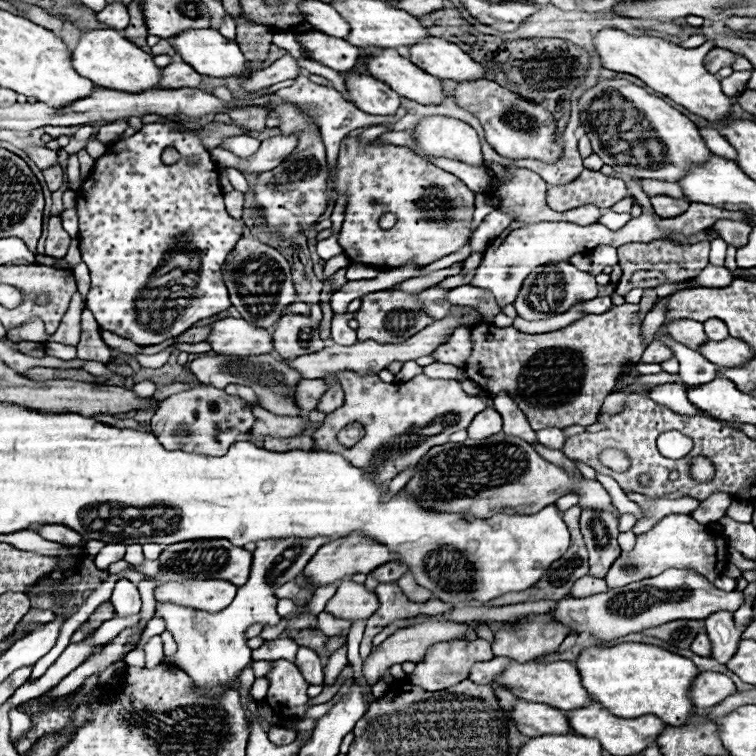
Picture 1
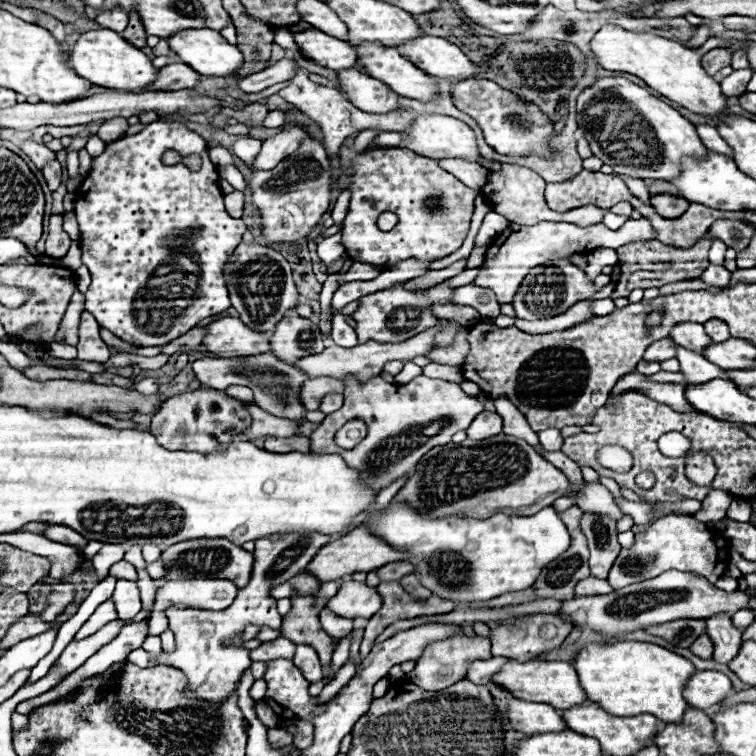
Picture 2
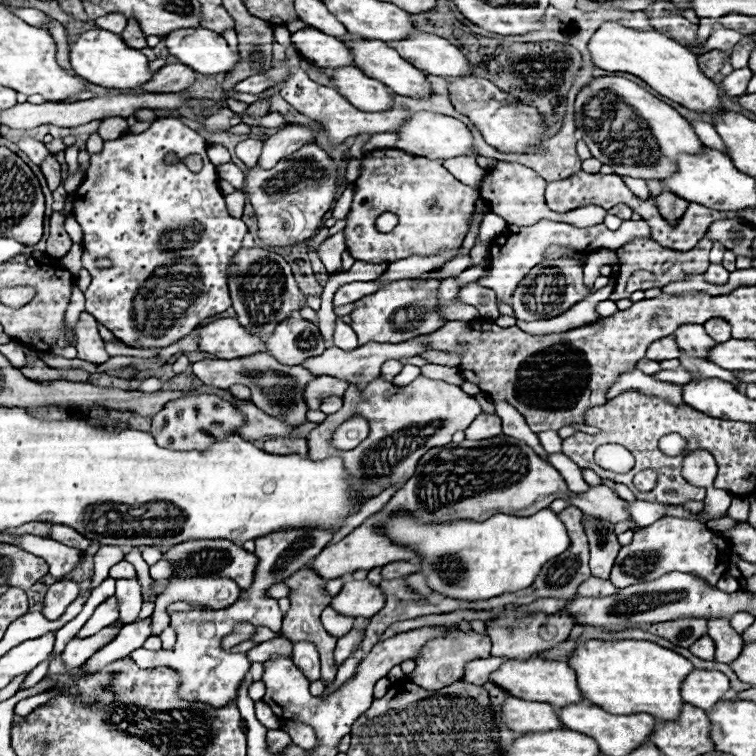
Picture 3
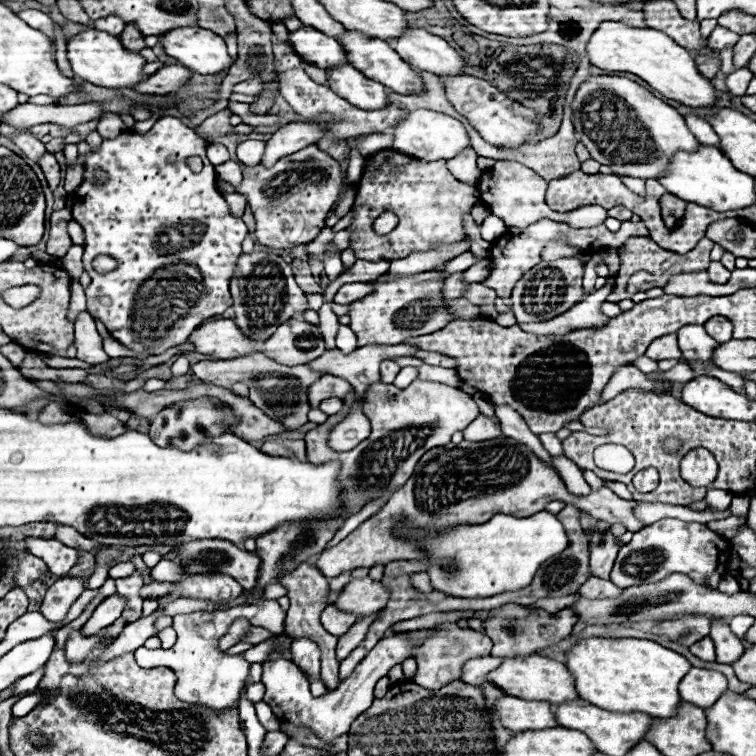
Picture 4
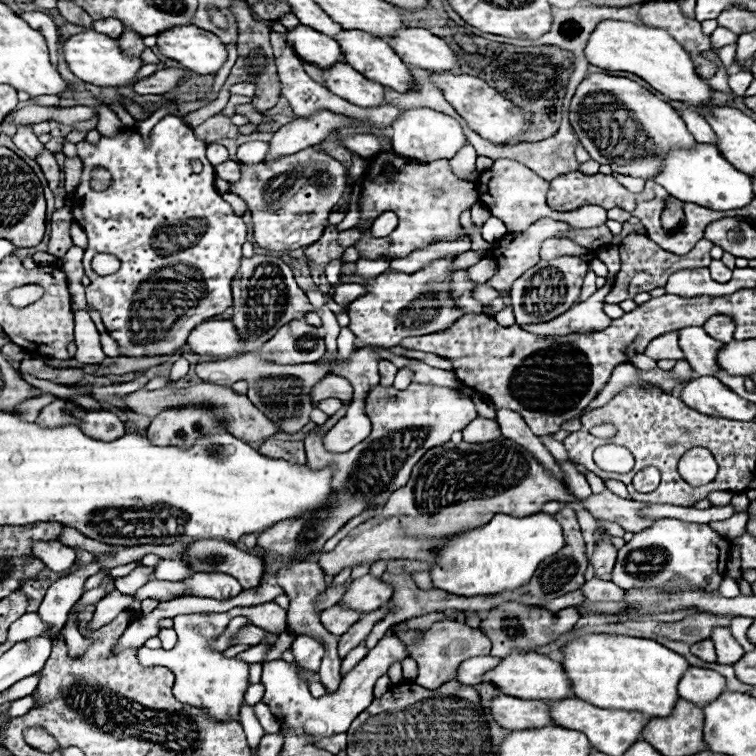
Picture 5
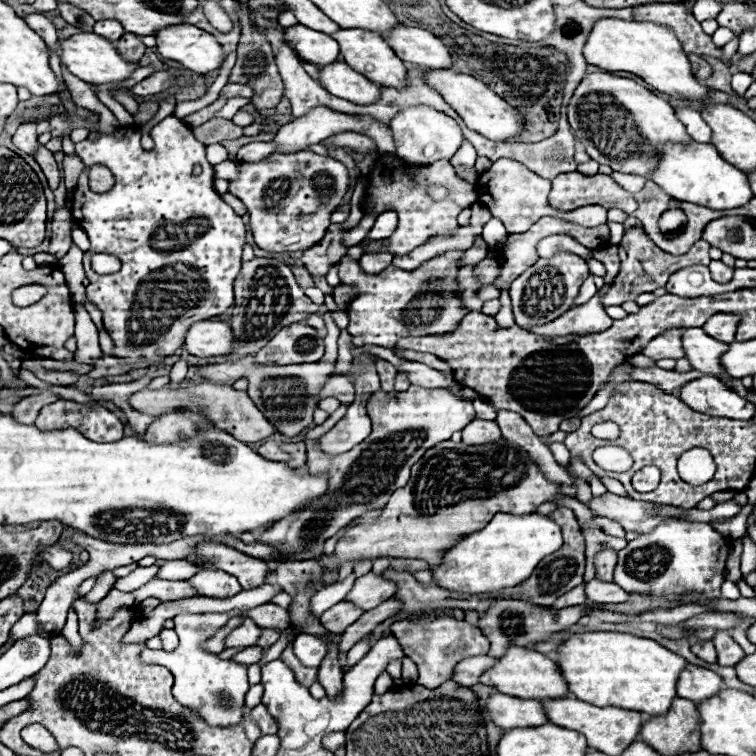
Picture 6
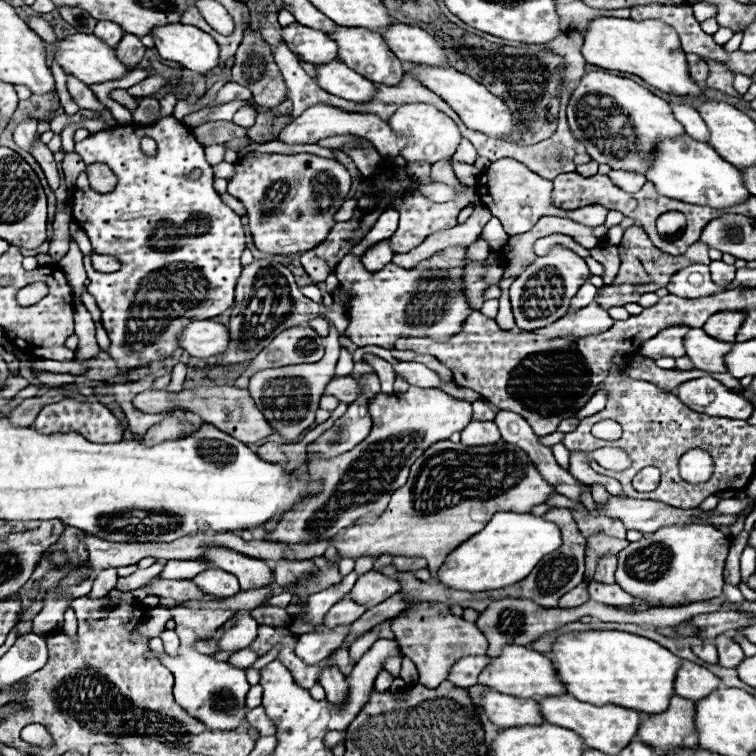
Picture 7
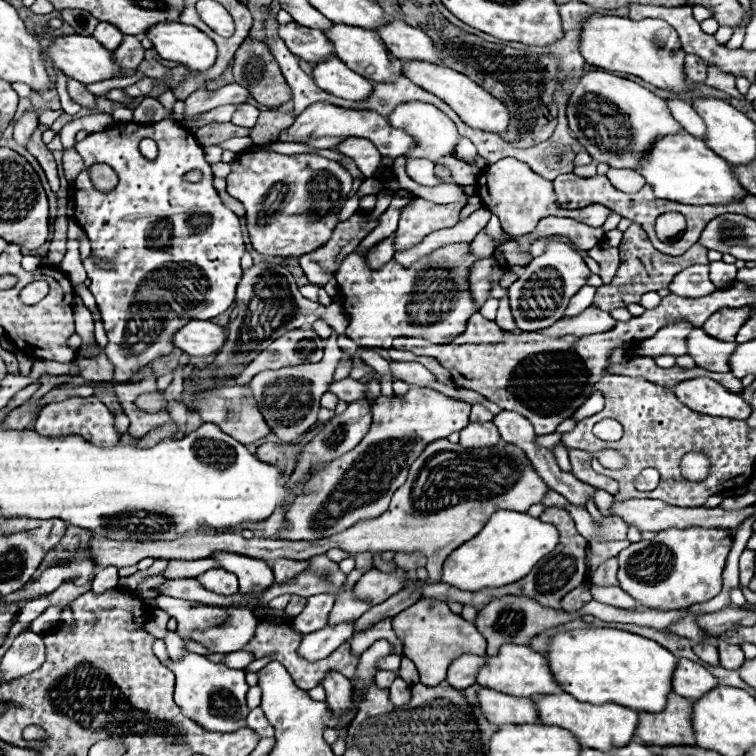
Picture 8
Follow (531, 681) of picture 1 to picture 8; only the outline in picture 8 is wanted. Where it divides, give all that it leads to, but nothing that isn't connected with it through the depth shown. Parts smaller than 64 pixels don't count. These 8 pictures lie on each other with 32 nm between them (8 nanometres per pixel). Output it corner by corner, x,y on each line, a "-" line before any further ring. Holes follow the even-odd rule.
504,644
500,646
496,656
486,656
486,664
478,670
476,674
476,682
480,686
510,694
510,696
536,696
536,694
554,694
560,692
560,686
554,682
546,658
534,650
530,650
528,646
520,646
520,644

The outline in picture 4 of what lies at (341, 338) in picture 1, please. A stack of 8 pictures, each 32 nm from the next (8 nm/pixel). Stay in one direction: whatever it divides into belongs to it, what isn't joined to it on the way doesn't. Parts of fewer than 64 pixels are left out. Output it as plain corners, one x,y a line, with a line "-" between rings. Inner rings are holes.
340,326
336,336
336,346
344,354
350,354
352,350
356,350
356,334
350,330
350,326

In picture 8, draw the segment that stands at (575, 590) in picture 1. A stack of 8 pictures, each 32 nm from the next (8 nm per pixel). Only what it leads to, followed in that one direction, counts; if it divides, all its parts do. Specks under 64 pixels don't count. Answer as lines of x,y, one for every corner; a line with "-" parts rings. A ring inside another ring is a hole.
592,586
592,596
594,596
594,600
616,606
620,610
636,610
638,608
638,602
630,594
626,594
620,586
602,586
602,588

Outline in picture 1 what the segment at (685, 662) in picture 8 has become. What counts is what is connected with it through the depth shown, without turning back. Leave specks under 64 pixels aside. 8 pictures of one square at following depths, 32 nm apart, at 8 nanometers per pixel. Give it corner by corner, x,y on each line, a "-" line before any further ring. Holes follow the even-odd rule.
700,672
688,690
688,698
696,708
712,708
736,692
734,682
720,672

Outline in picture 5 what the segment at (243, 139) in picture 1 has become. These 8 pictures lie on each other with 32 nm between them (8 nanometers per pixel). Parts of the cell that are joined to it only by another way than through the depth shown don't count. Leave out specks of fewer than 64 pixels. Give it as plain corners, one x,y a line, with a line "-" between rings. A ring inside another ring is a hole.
246,142
246,144
242,144
240,148
238,148
238,160
242,162
242,164
256,164
256,162
262,162
264,158
266,158
266,154
268,154
268,150
270,150
270,144
268,142

